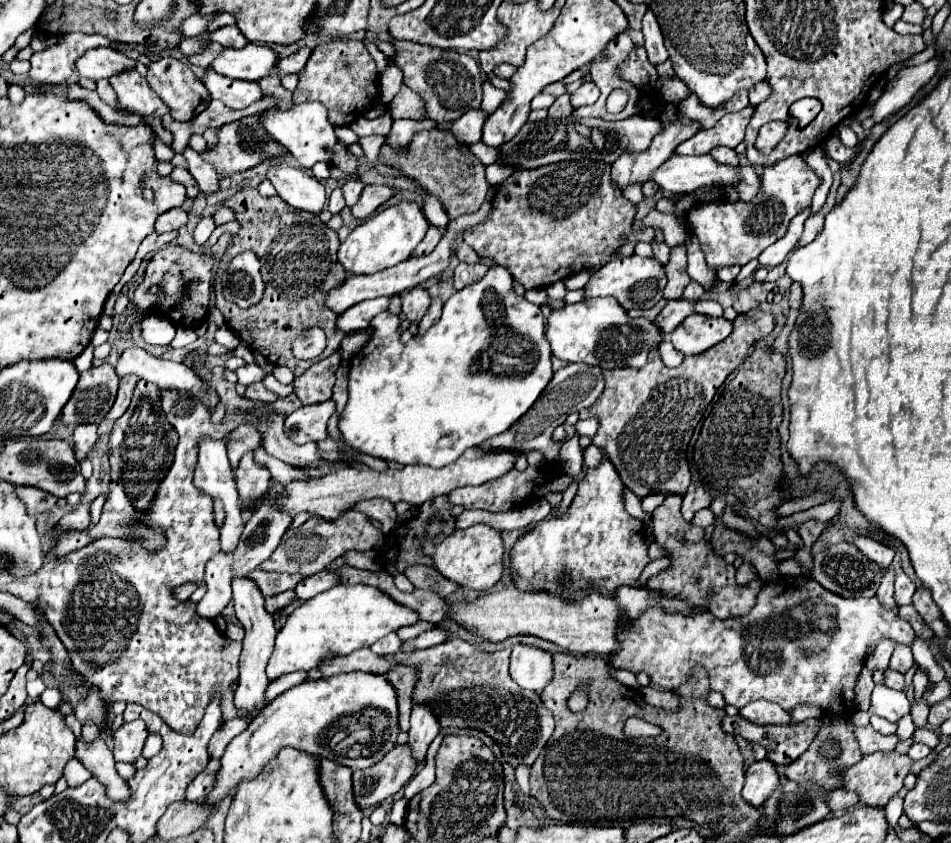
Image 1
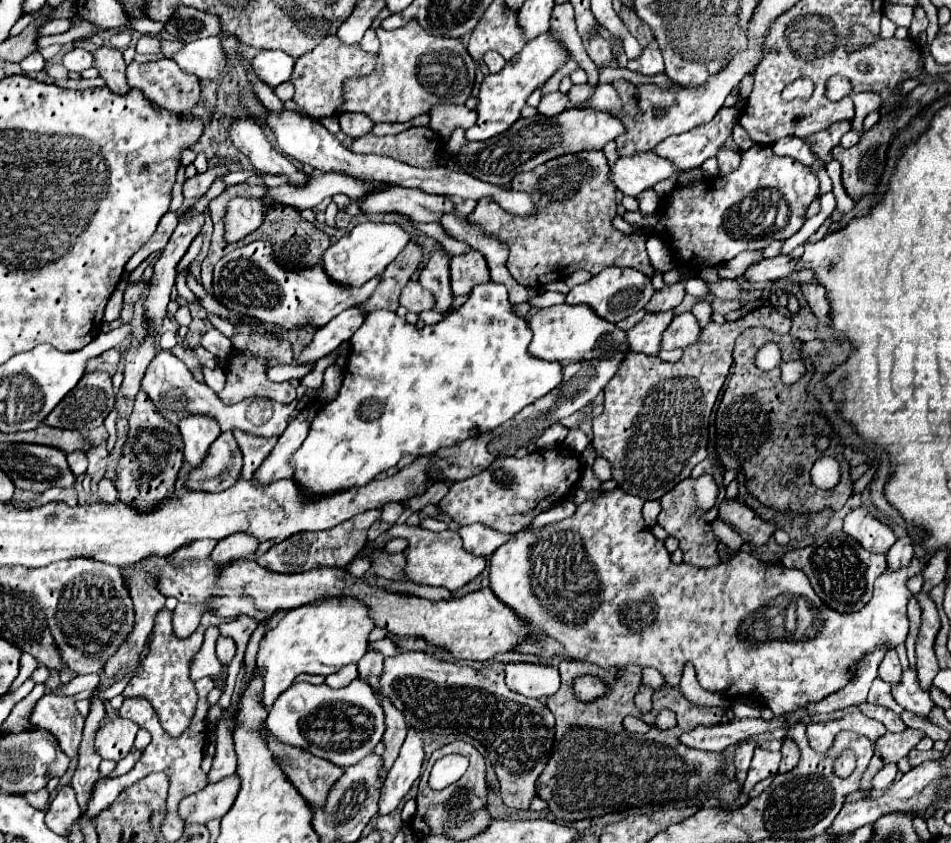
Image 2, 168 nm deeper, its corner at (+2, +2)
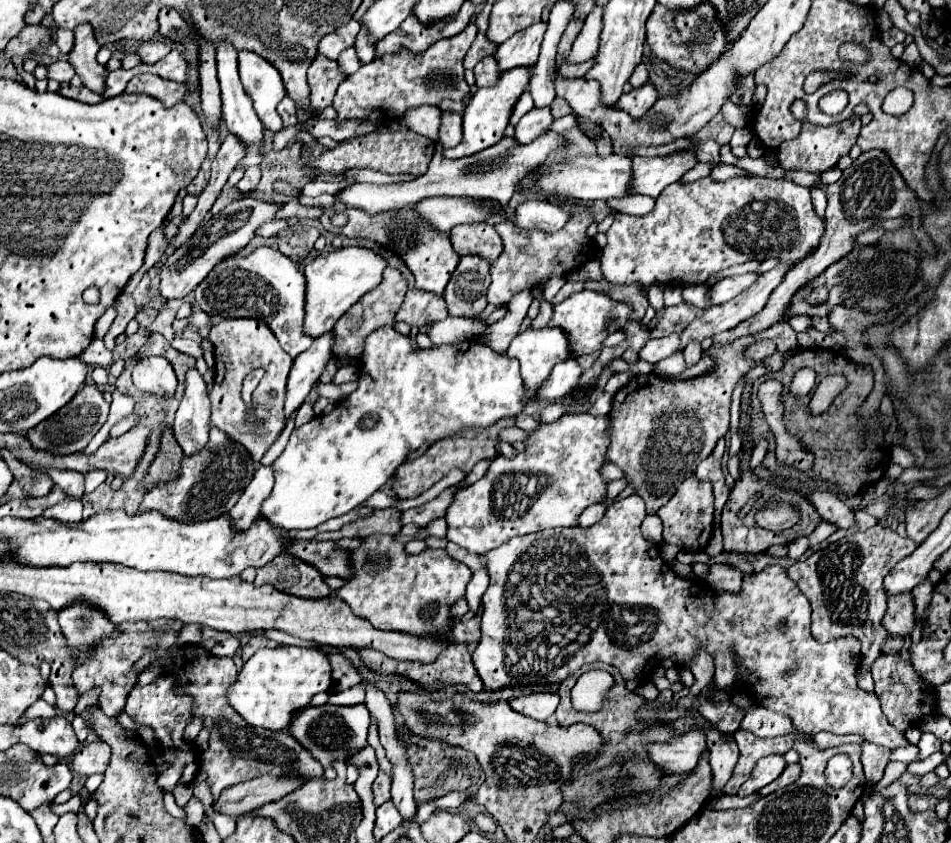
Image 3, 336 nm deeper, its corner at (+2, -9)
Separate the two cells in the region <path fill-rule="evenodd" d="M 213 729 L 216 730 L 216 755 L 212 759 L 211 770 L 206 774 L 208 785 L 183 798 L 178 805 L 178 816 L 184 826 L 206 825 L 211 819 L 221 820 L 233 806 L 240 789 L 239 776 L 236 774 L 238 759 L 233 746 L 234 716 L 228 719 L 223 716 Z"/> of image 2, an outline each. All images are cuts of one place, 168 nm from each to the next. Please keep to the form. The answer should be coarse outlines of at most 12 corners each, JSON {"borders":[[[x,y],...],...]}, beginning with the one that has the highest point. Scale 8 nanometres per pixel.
{"borders":[[[234,716],[216,726],[216,755],[208,784],[236,774]],[[237,774],[183,798],[184,826],[221,820],[240,789]]]}

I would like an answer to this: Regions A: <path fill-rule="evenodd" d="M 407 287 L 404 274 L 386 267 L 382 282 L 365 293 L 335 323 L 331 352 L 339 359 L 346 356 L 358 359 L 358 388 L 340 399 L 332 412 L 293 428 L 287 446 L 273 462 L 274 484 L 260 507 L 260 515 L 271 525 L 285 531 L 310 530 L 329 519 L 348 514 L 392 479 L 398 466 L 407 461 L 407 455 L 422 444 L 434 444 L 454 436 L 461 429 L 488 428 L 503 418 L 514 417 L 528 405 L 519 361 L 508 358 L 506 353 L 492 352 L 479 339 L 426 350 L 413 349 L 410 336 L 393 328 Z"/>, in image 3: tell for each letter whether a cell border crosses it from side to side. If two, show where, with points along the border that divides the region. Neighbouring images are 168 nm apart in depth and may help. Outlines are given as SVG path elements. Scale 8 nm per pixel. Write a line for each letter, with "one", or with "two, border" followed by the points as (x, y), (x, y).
A: two, border (392, 327), (382, 325), (375, 329), (365, 339), (359, 358)

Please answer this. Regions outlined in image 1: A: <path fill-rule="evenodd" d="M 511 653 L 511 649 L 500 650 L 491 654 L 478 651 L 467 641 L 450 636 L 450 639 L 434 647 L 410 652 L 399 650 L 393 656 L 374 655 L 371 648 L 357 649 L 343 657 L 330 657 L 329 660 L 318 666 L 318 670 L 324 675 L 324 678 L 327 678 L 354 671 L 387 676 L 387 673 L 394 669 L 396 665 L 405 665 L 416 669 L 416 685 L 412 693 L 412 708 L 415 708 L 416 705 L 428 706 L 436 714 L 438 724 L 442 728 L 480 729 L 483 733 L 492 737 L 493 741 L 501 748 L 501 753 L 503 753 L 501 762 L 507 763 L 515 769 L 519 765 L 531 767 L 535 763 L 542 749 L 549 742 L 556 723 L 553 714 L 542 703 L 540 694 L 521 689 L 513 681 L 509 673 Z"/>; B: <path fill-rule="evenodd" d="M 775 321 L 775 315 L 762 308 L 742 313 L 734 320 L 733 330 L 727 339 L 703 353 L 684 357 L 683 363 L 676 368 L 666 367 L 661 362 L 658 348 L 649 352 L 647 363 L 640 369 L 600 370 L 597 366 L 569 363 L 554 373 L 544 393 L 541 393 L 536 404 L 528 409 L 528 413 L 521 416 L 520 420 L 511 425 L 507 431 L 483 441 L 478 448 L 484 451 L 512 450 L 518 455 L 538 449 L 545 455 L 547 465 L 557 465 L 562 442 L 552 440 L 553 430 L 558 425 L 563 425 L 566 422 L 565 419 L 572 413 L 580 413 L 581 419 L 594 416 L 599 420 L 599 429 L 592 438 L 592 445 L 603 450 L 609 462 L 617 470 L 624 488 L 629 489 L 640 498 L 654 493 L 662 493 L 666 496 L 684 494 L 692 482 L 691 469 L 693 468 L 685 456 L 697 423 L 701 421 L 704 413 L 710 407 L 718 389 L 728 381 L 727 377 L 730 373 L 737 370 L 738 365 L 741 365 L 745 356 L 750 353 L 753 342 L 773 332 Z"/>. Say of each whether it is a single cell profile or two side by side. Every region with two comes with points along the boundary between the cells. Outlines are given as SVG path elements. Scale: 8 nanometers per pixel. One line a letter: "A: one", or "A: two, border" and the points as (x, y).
A: one
B: two, border (602, 370), (604, 388), (601, 394), (593, 404), (579, 412)

